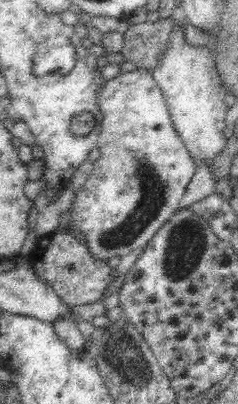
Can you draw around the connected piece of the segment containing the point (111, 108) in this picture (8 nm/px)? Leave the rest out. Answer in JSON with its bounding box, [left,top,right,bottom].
[70,68,197,260]

